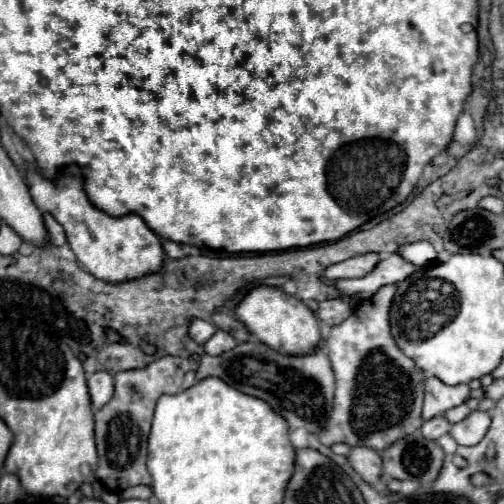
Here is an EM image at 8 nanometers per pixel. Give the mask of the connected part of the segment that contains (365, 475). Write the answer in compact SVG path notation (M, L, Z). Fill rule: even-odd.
M354 447L348 455L348 463L352 469L370 485L376 485L382 475L380 455L370 447Z

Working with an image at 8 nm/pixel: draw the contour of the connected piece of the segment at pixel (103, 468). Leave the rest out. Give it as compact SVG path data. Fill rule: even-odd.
M166 355L146 365L144 369L130 369L116 373L114 397L94 413L96 447L98 447L96 479L102 481L102 485L108 491L120 493L126 487L152 483L152 477L146 469L146 447L148 447L148 433L150 433L156 401L164 393L178 393L184 373L196 369L196 365L198 363L192 359Z

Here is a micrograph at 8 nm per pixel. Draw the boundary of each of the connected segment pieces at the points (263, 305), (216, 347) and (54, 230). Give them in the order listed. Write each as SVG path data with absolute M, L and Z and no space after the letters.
M258 285L250 289L236 305L236 317L246 325L248 331L254 333L254 337L258 337L268 347L276 347L276 351L284 351L286 355L300 355L300 351L312 351L312 347L320 343L320 325L316 315L298 297L288 295L276 287Z
M220 329L204 343L204 351L208 355L220 355L224 351L230 351L232 347L236 347L234 337L230 333L226 333L226 331L220 331Z
M44 213L44 227L46 227L46 233L48 233L48 239L52 245L64 245L66 243L66 235L64 235L64 229L62 225L50 215L50 213Z

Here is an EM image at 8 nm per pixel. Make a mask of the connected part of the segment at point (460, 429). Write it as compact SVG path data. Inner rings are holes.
M474 411L460 423L452 425L450 435L460 443L460 445L476 445L482 441L490 427L490 415L484 411Z

